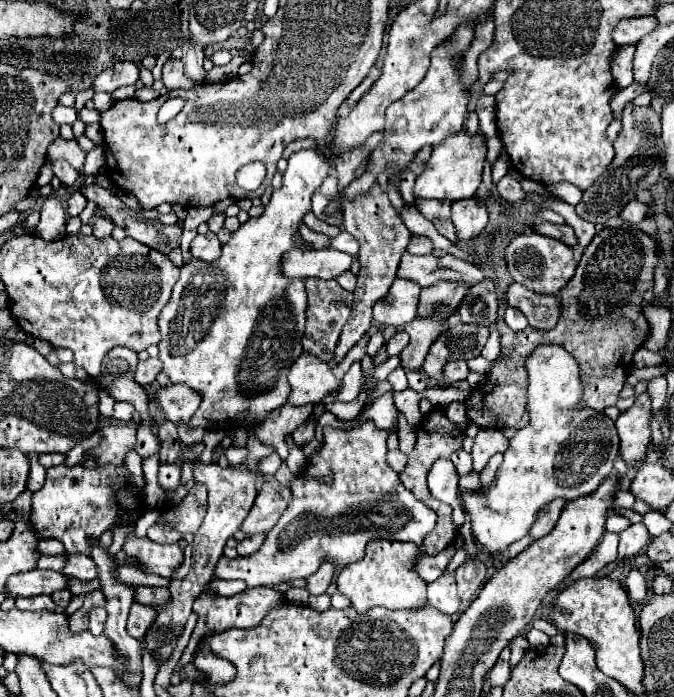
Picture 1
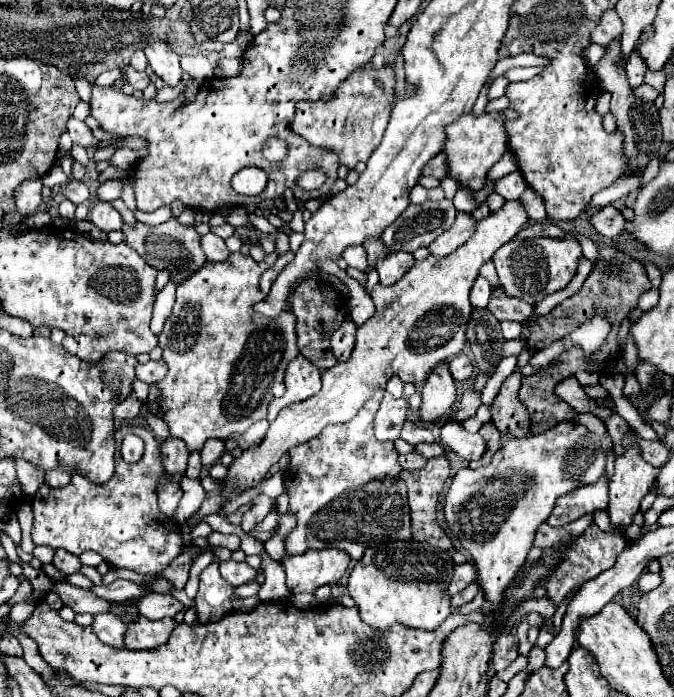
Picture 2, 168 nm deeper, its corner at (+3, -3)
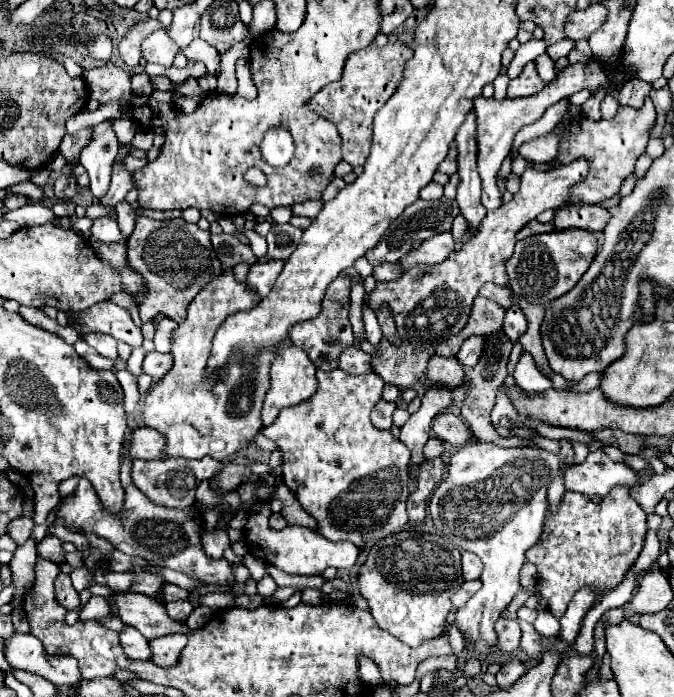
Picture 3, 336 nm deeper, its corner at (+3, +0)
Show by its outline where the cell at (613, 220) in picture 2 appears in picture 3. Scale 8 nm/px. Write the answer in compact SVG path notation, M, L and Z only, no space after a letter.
M568 204L556 210L552 224L556 226L556 230L584 228L590 232L602 232L608 218L610 212L600 204Z

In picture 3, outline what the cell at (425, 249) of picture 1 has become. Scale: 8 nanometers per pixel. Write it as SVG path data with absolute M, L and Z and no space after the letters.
M378 264L374 268L374 278L376 282L390 282L390 280L398 280L402 276L400 264Z

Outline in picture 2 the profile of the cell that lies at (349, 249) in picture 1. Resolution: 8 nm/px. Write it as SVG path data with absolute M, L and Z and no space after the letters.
M350 247L348 251L344 251L342 257L350 267L366 271L366 251L364 251L364 247Z

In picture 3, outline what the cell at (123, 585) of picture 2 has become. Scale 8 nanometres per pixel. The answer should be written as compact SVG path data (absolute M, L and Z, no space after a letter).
M164 584L164 596L160 598L160 602L166 604L170 600L186 600L186 598L190 598L188 590L184 590L184 588L176 586L176 584Z

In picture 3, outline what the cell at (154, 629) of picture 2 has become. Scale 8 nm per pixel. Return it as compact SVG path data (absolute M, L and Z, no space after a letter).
M168 634L156 640L150 640L152 648L152 662L158 666L172 666L180 658L180 652L186 646L184 634Z

